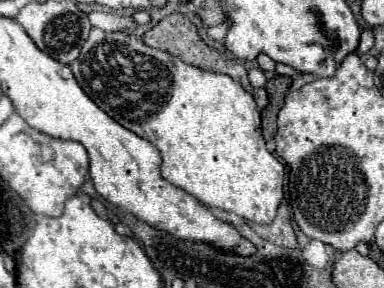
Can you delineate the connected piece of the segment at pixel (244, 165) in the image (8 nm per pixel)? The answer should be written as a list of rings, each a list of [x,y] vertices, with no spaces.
[[[94,28],[80,56],[70,64],[82,90],[118,124],[152,142],[162,154],[162,178],[198,198],[202,204],[234,212],[248,222],[270,224],[284,200],[284,164],[266,150],[262,138],[261,110],[252,94],[226,74],[206,72],[180,62],[180,58],[150,48],[126,32],[104,32]]]

